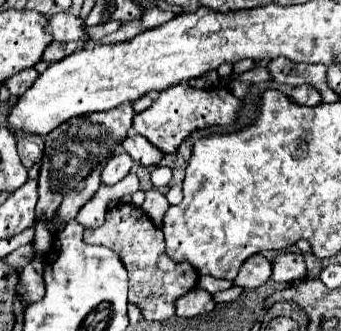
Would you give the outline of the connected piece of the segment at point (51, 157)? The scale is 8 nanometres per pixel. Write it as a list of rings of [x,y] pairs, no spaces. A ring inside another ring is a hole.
[[[124,103],[106,113],[92,113],[92,115],[68,119],[68,123],[62,123],[60,127],[56,127],[56,131],[52,131],[52,135],[44,137],[46,149],[44,149],[42,169],[40,169],[40,177],[38,177],[40,199],[36,205],[36,219],[40,221],[42,217],[46,217],[46,223],[48,223],[48,229],[52,235],[56,233],[56,225],[52,223],[52,217],[54,217],[54,211],[60,207],[62,199],[96,165],[100,165],[104,159],[108,159],[118,143],[124,141],[124,137],[128,135],[128,129],[132,127],[132,117],[134,117],[132,105]]]

